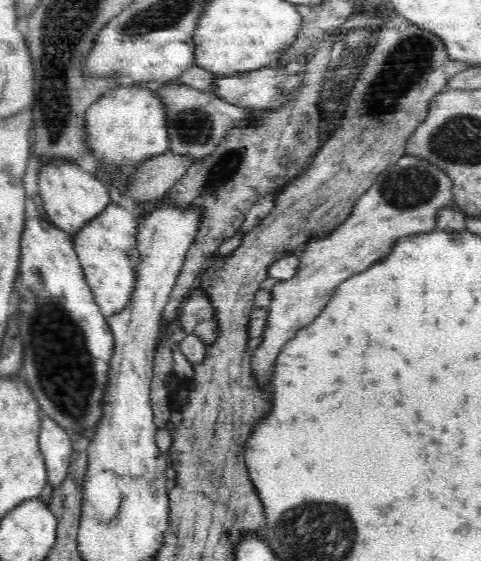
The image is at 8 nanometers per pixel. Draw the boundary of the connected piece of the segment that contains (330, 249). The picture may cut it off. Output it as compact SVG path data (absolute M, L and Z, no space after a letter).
M403 155L397 163L382 171L377 181L359 198L353 211L347 219L336 227L330 234L322 238L311 238L305 245L300 257L298 272L288 280L281 280L271 289L271 303L268 306L263 340L252 350L250 359L251 371L258 387L265 387L272 377L277 355L283 349L283 345L295 337L295 333L303 327L307 327L327 305L327 301L335 295L335 288L343 281L363 273L370 265L382 260L393 247L393 244L402 237L412 236L417 233L427 233L436 229L437 212L445 206L452 206L452 181L451 178L440 169L429 167L429 163Z

